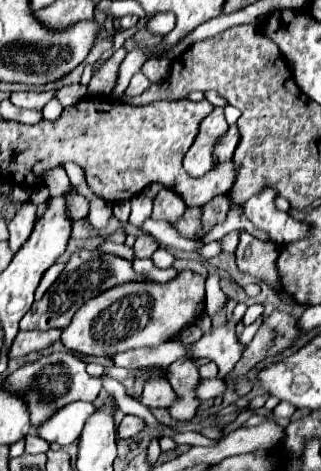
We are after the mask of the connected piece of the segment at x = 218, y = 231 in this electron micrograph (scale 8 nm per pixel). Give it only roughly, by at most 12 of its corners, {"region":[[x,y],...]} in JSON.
{"region":[[229,198],[229,212],[219,226],[200,240],[206,245],[231,230],[271,240],[245,218],[243,204]]}

